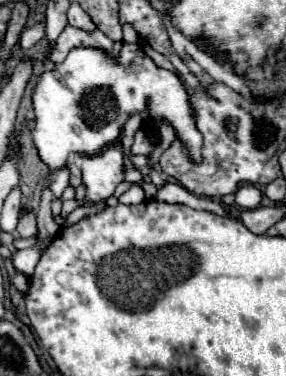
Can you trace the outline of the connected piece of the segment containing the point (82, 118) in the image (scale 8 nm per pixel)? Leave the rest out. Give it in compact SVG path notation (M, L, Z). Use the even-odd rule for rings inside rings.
M124 43L118 59L88 47L72 49L62 65L40 75L32 95L36 111L34 143L40 159L50 169L60 169L72 151L94 155L116 141L118 129L124 127L132 113L146 107L146 99L150 99L150 115L156 121L172 123L176 135L188 145L192 159L200 161L202 135L194 127L188 93L180 79L172 71L158 69L138 45L130 43Z

